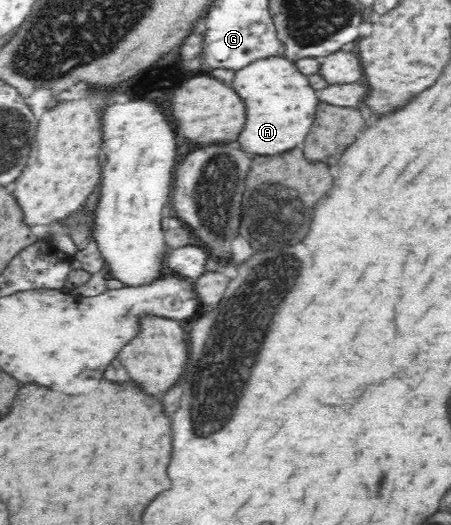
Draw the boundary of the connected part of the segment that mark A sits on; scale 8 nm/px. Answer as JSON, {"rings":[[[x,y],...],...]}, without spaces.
{"rings":[[[284,54],[271,55],[252,60],[234,74],[231,85],[247,106],[247,122],[238,136],[241,146],[255,155],[281,153],[301,146],[314,121],[319,97],[298,65]]]}

